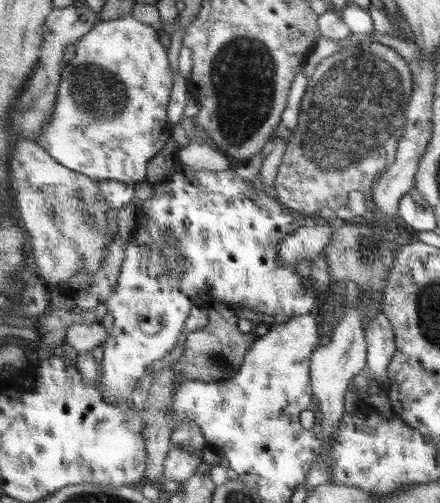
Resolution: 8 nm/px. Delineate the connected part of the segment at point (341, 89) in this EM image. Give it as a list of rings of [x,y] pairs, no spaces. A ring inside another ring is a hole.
[[[346,40],[341,43],[341,46],[343,51],[334,52],[334,54],[329,58],[324,58],[322,62],[316,66],[314,74],[310,76],[307,90],[305,91],[304,98],[302,98],[302,102],[300,103],[298,123],[296,123],[296,127],[292,130],[292,135],[288,138],[288,145],[284,152],[282,163],[278,167],[276,178],[274,179],[276,199],[286,205],[288,210],[293,211],[298,216],[309,215],[316,219],[318,212],[320,212],[320,209],[324,208],[324,206],[326,206],[326,208],[331,208],[334,211],[342,206],[346,206],[348,194],[352,191],[369,194],[372,187],[383,176],[386,166],[388,166],[388,162],[386,162],[384,143],[388,138],[393,136],[396,130],[402,129],[405,124],[404,110],[406,110],[410,94],[413,92],[414,81],[408,63],[405,62],[404,58],[392,48],[383,46],[376,41],[355,43]]]

